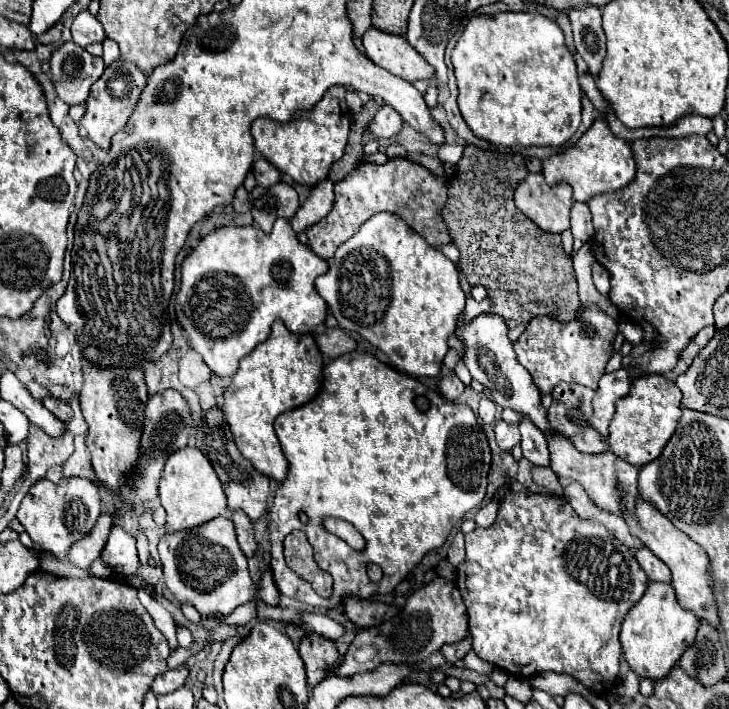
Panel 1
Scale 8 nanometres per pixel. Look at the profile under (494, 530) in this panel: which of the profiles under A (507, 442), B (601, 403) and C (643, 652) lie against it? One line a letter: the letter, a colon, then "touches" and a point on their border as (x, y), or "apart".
A: apart
B: apart
C: touches (625, 615)

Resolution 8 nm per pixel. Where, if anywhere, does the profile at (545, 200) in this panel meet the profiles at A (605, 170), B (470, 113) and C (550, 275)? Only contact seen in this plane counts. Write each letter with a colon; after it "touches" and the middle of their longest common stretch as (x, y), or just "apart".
A: touches (557, 183)
B: apart
C: touches (525, 214)

